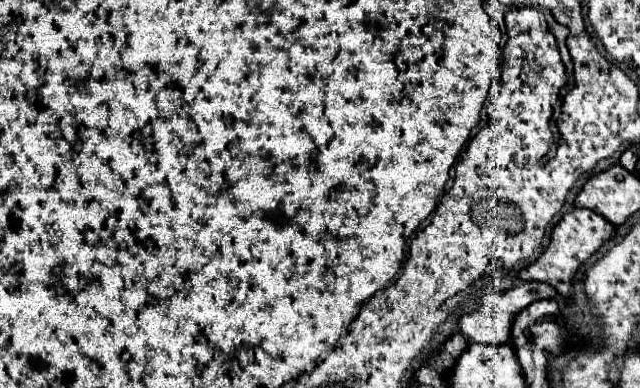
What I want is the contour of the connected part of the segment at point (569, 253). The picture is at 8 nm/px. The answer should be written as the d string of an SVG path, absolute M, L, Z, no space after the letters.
M574 208L574 210L568 212L568 214L560 220L560 224L554 228L552 238L550 238L550 244L548 244L548 248L544 250L544 254L542 254L534 264L526 266L526 268L520 272L520 278L546 282L546 284L550 284L552 288L556 288L560 296L568 298L578 268L580 268L604 242L608 242L610 238L614 238L614 234L616 234L614 224L606 222L600 214L596 214L596 212L592 212L592 210L586 210L586 208L584 208L584 210L582 210L582 208Z

